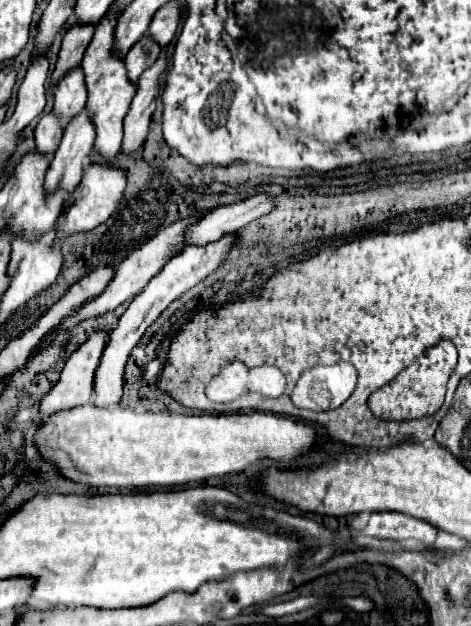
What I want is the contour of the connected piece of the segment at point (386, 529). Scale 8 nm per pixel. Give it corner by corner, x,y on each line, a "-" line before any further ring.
371,513
371,519
361,533
377,539
391,539
391,541
417,539
421,547
429,549
433,547
437,529
427,521
415,519
405,513

